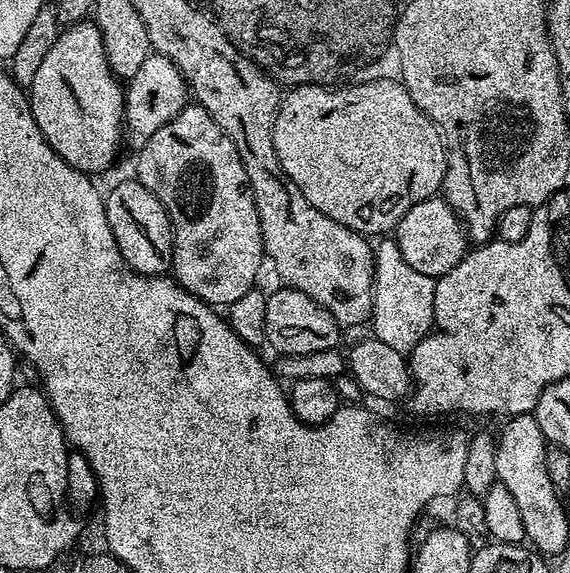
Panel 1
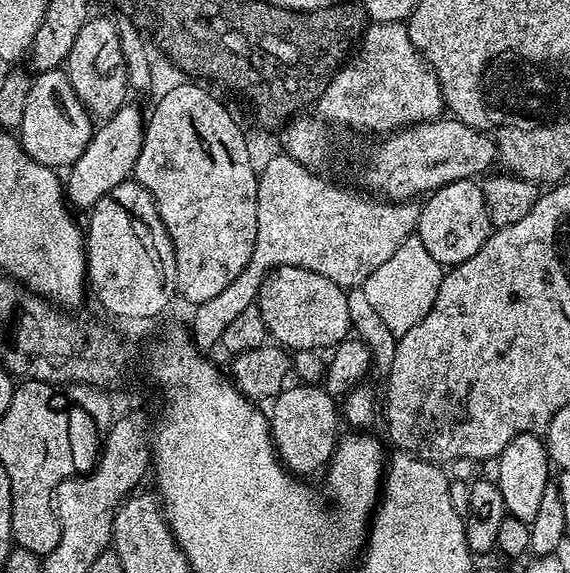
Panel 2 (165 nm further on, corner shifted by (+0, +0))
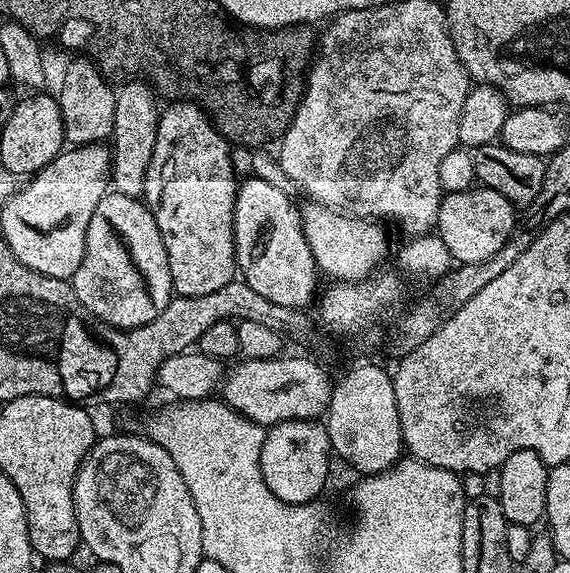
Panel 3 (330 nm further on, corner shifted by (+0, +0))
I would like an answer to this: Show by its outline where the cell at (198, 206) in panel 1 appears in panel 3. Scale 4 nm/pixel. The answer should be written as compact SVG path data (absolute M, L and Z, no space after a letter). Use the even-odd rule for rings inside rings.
M190 100L172 102L169 105L168 109L164 108L159 113L157 138L154 141L154 152L150 157L149 168L145 174L145 188L142 199L148 205L149 210L152 211L154 222L158 222L158 230L162 234L162 242L166 246L173 293L178 296L205 296L206 294L214 294L214 290L222 290L222 286L226 286L226 282L233 280L238 272L236 267L236 239L234 238L234 206L236 205L238 175L236 176L236 168L232 165L233 149L226 137L213 126L207 112Z

